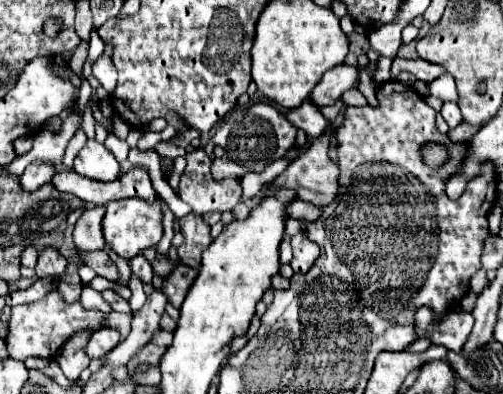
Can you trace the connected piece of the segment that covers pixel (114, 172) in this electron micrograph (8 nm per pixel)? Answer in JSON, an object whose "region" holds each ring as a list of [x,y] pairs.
{"region":[[[95,139],[87,141],[85,147],[75,157],[75,167],[79,175],[85,175],[95,181],[115,181],[119,177],[119,163],[103,143]]]}

